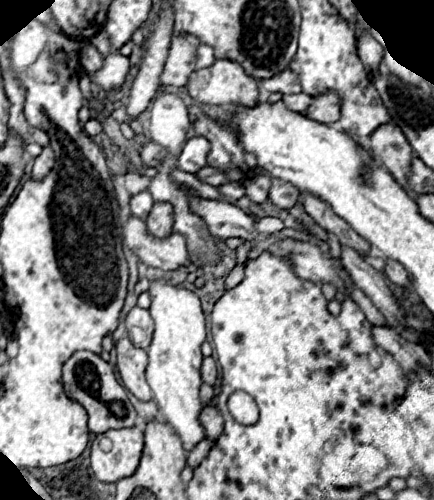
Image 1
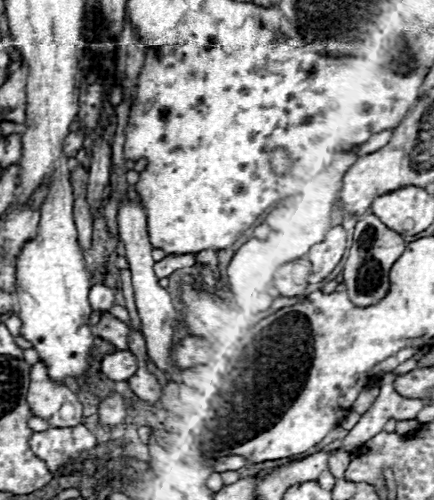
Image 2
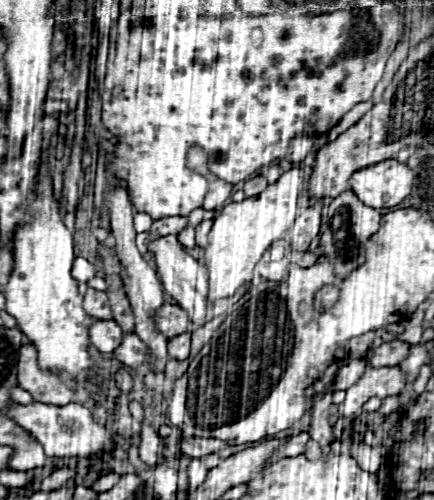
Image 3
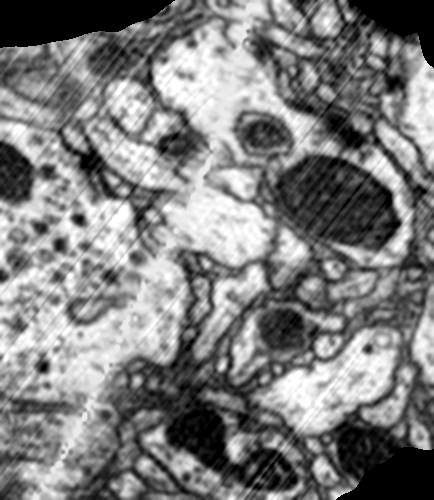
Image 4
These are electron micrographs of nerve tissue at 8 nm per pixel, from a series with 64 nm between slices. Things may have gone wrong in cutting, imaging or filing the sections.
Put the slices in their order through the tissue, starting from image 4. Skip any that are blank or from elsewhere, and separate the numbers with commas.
4, 3, 2, 1

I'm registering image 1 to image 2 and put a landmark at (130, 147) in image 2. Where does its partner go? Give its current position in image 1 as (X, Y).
(353, 306)

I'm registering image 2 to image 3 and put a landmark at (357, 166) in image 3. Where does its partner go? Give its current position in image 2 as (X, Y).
(383, 192)

